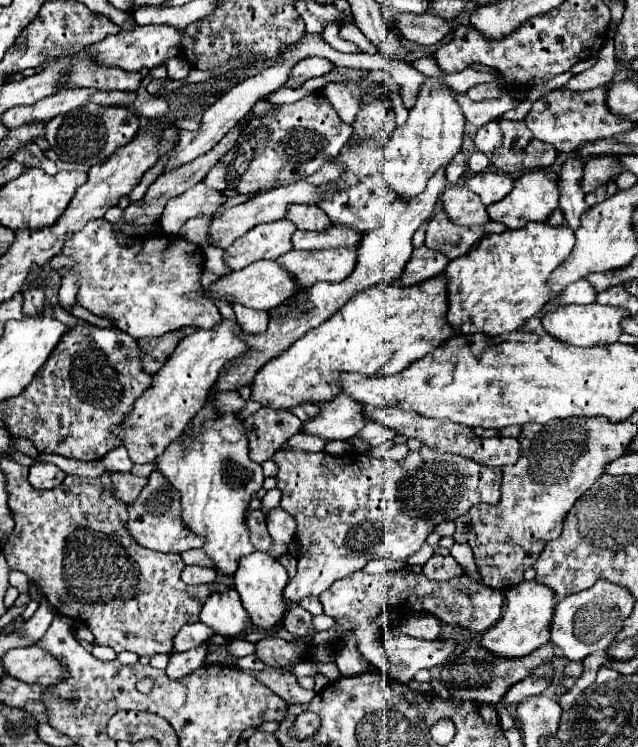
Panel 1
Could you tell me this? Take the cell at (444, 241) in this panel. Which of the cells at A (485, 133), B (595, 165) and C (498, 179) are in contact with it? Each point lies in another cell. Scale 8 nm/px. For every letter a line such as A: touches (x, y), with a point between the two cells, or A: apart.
A: apart
B: apart
C: apart

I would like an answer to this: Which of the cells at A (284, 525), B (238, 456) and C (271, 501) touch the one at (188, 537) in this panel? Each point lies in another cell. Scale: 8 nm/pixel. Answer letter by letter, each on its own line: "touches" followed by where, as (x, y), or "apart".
A: apart
B: touches (181, 507)
C: apart

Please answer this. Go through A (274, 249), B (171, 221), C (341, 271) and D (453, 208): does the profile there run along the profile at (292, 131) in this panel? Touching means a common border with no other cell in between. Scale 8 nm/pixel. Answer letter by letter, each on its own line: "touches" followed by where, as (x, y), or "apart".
A: apart
B: touches (212, 187)
C: apart
D: apart

